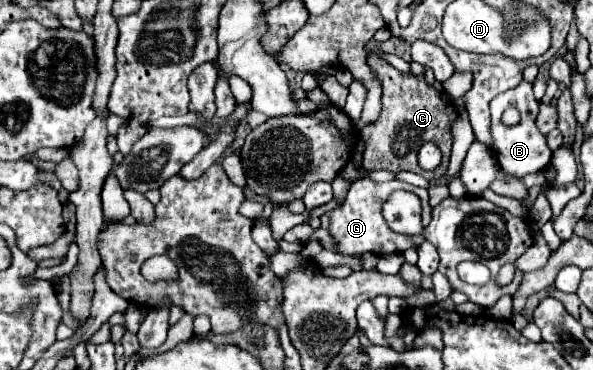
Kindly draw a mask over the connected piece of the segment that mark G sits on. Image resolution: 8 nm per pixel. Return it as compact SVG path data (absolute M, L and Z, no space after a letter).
M359 178L351 184L349 188L349 194L345 198L345 202L323 214L321 216L321 226L325 230L331 232L331 236L335 236L337 244L339 244L339 254L355 254L355 252L371 252L371 254L377 254L377 256L383 256L383 254L393 254L393 252L403 252L407 248L413 248L413 246L419 246L425 238L423 236L405 236L405 234L397 234L393 232L385 218L383 218L383 212L381 212L381 204L389 198L391 192L395 190L409 190L413 194L417 194L421 200L422 205L422 224L429 224L431 220L431 206L429 206L429 196L427 196L427 190L425 188L419 188L419 186L413 186L413 184L407 184L407 182L399 182L399 180L389 180L389 182L371 182L369 178Z

